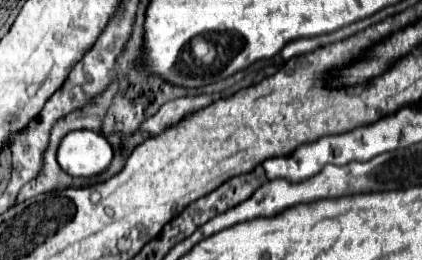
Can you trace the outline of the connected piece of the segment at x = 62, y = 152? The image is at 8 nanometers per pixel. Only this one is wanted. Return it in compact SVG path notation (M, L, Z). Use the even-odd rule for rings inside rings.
M86 129L64 135L56 151L56 161L60 163L62 171L72 177L98 175L112 163L112 159L114 151L106 137Z

